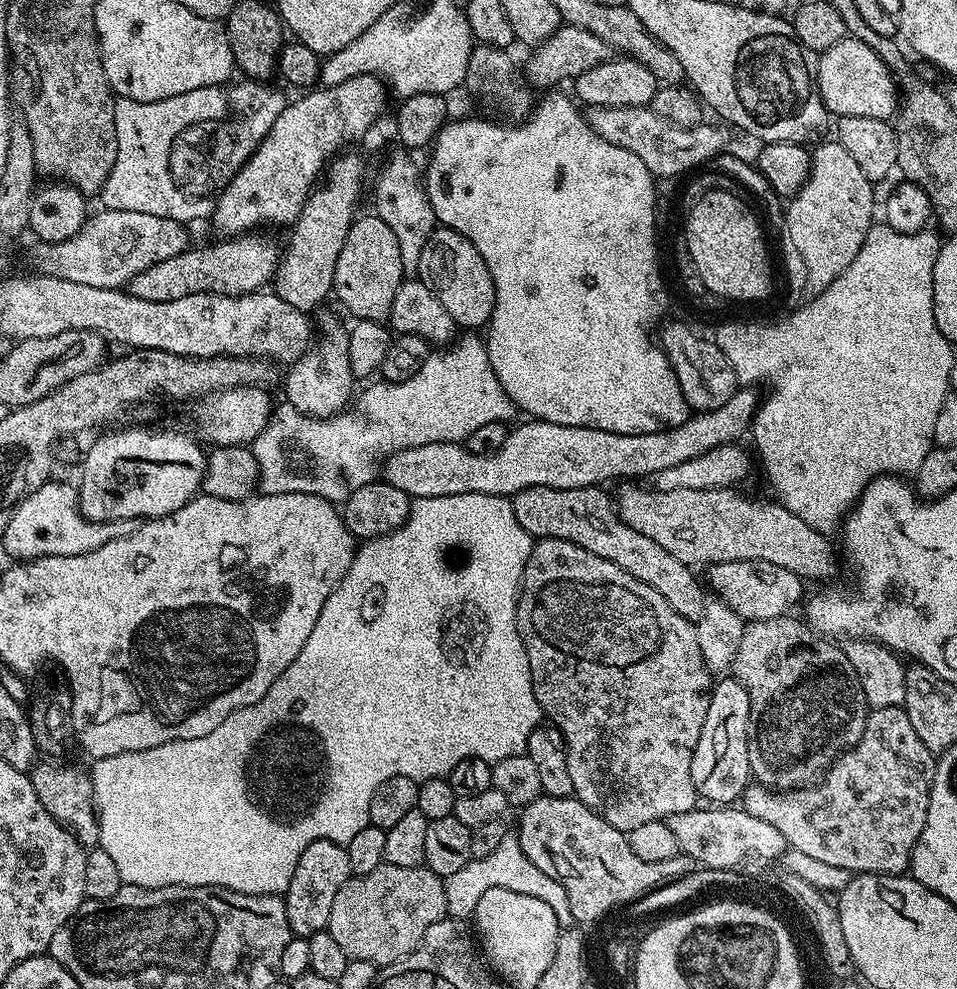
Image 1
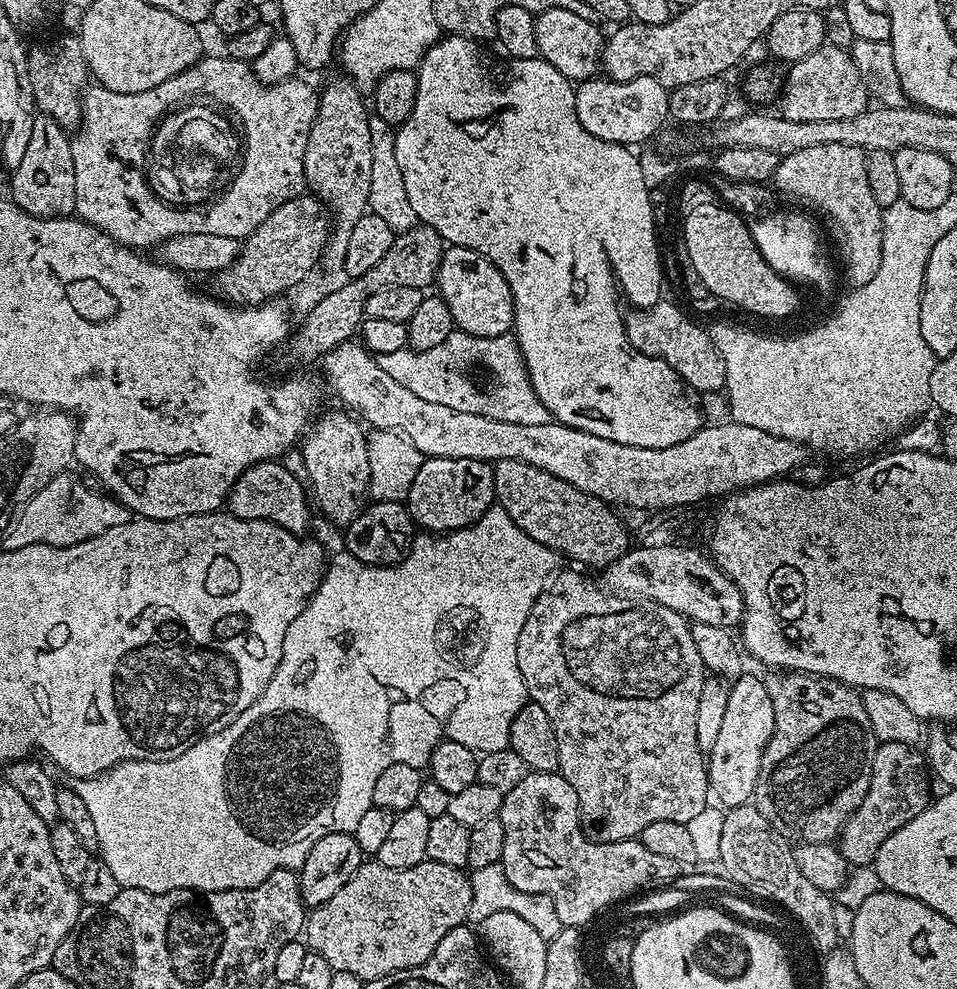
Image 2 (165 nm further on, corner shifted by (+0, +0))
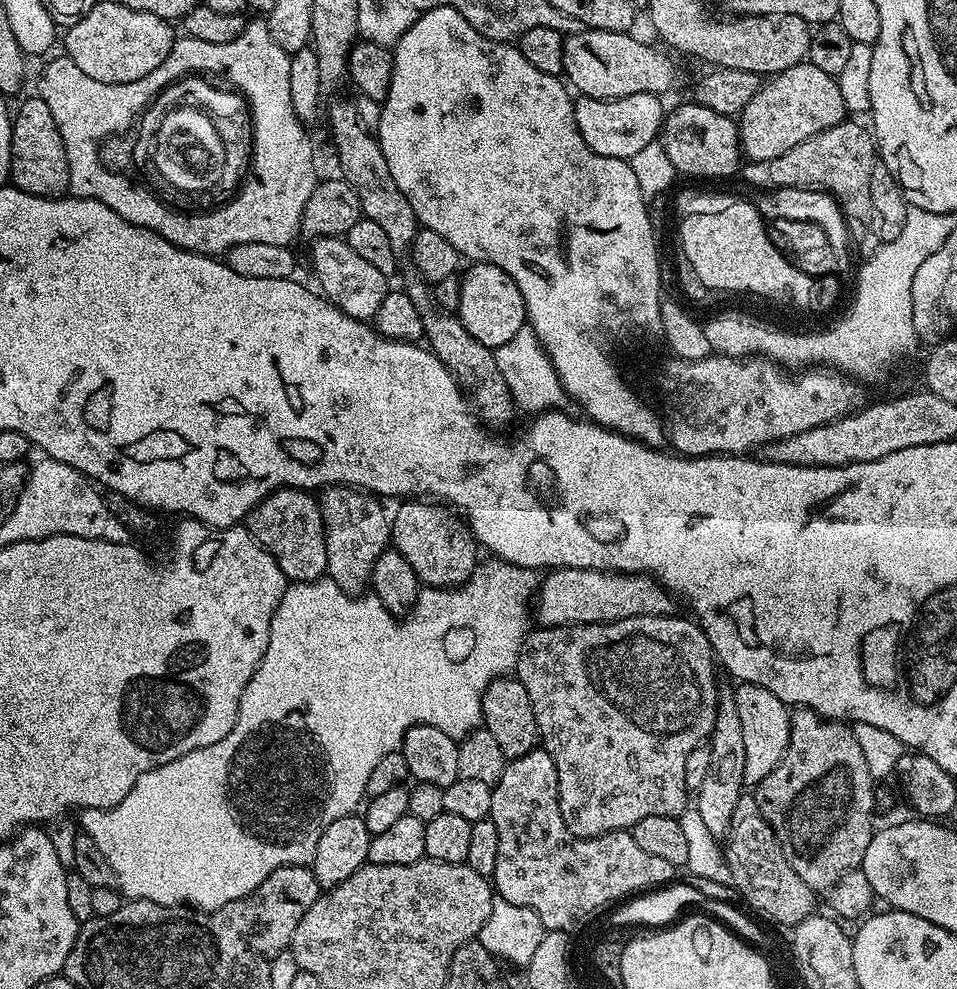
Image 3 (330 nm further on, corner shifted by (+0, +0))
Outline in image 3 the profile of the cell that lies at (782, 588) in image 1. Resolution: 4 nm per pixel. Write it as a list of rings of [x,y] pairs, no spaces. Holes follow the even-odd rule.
[[[557,568],[543,577],[535,593],[534,620],[537,620],[537,625],[546,628],[561,628],[567,624],[609,624],[631,616],[666,616],[673,611],[672,600],[673,593],[647,574],[605,572],[603,568]]]

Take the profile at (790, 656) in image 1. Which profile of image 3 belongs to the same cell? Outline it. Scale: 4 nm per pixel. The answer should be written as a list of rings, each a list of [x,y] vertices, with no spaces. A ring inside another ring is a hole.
[[[801,707],[791,713],[791,718],[786,754],[778,766],[774,766],[774,770],[770,770],[770,774],[755,785],[754,795],[760,816],[774,830],[782,846],[782,854],[786,854],[786,862],[790,862],[806,886],[820,894],[835,886],[847,872],[857,871],[863,865],[866,846],[870,846],[874,835],[874,781],[866,766],[866,757],[858,746],[858,738],[854,738],[847,723],[829,720],[811,708]]]

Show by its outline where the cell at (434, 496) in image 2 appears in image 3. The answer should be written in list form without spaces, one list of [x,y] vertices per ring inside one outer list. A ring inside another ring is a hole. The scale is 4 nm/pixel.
[[[410,498],[393,513],[391,543],[406,558],[411,569],[423,585],[436,590],[459,588],[468,582],[470,574],[478,567],[477,554],[480,554],[475,537],[467,525],[458,522],[456,515],[445,505]]]

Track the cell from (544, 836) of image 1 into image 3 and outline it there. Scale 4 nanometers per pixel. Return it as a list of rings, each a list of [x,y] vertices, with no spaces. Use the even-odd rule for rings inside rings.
[[[543,747],[505,763],[502,778],[492,790],[490,810],[490,818],[498,826],[495,891],[501,900],[532,908],[549,932],[575,925],[578,918],[614,896],[644,884],[666,883],[677,875],[678,869],[670,862],[646,854],[634,842],[631,831],[608,832],[591,840],[566,838],[558,774]]]

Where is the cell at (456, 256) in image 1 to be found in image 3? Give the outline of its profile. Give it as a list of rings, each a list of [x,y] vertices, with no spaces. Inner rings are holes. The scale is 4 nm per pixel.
[[[479,262],[471,265],[465,276],[459,277],[460,282],[460,306],[458,315],[462,326],[470,330],[470,335],[478,338],[482,346],[495,350],[498,346],[508,344],[518,330],[526,327],[526,313],[524,311],[524,299],[514,286],[514,278],[506,274],[493,264],[482,264]]]

